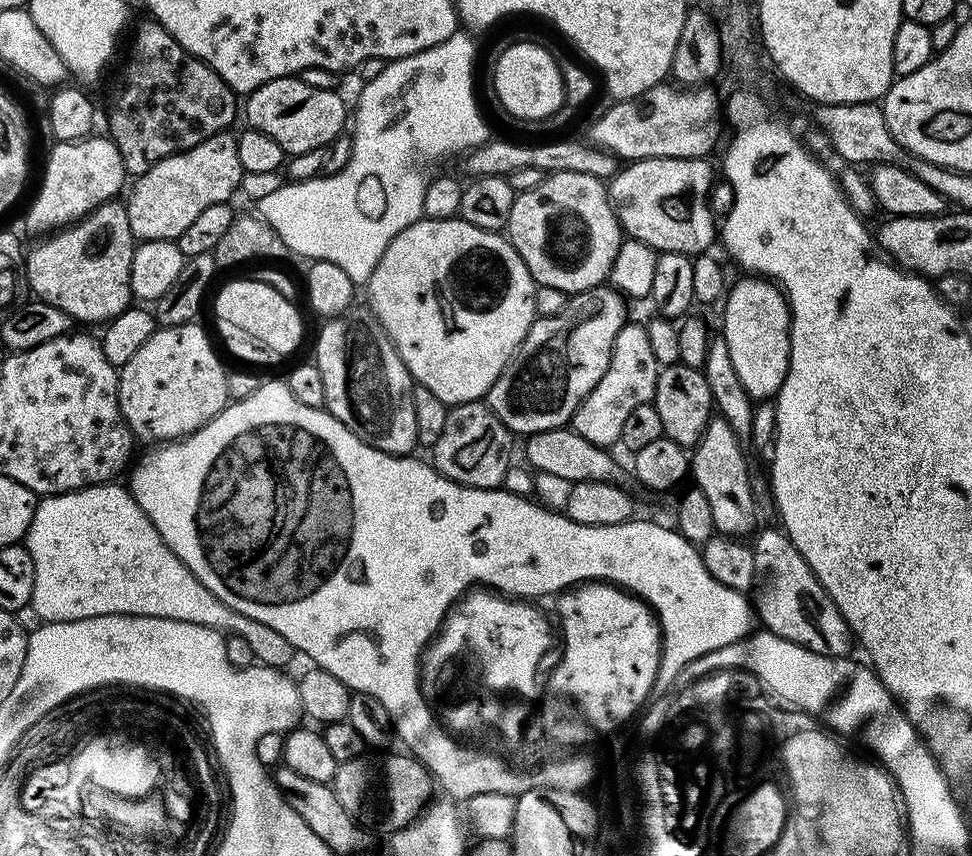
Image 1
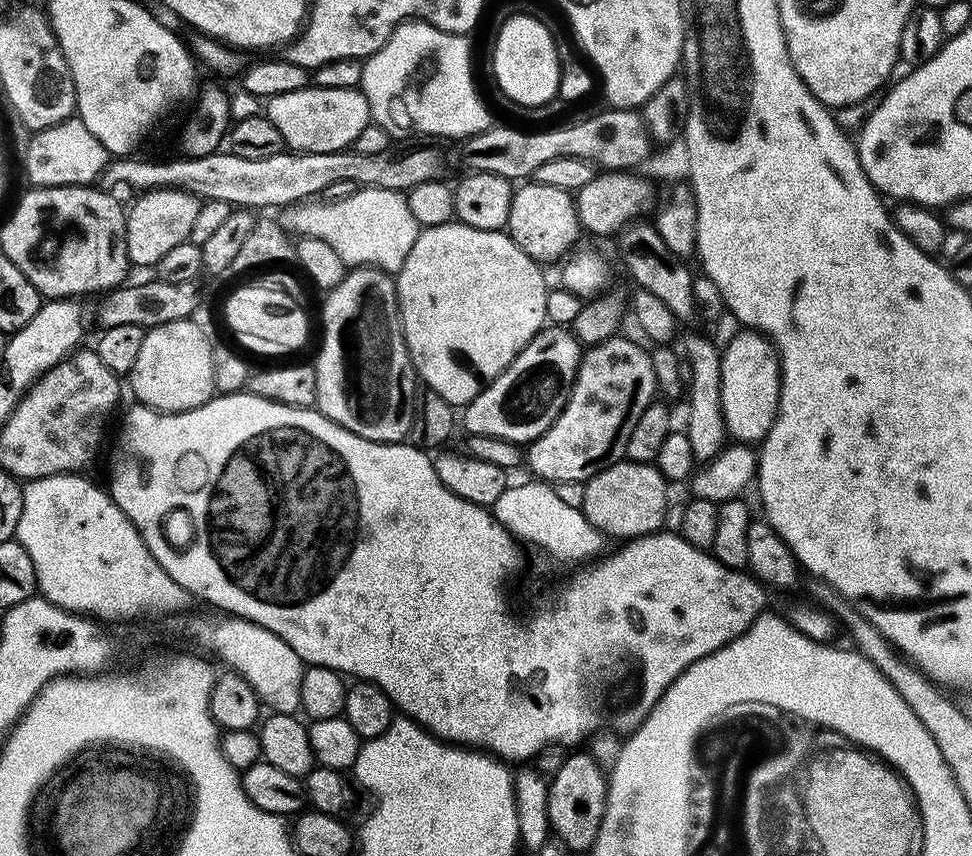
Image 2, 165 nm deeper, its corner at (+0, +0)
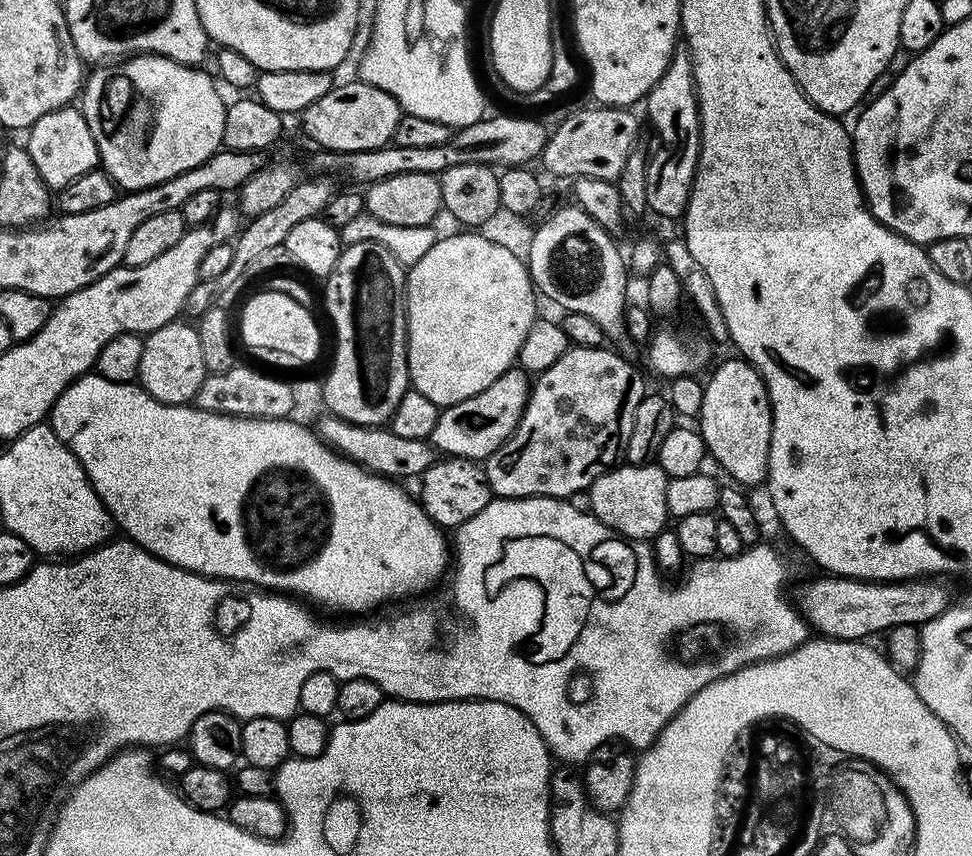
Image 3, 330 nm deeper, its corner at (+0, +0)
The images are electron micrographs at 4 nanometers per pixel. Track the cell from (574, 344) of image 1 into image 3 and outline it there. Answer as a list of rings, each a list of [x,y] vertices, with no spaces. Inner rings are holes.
[[[516,366],[509,368],[497,380],[490,382],[486,390],[474,394],[474,398],[466,398],[441,411],[438,426],[434,426],[430,437],[432,447],[448,458],[487,461],[488,456],[494,454],[510,434],[514,434],[524,407],[528,405],[529,391],[529,373]]]

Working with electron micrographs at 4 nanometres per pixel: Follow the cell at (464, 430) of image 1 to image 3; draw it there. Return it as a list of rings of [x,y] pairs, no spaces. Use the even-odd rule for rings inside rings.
[[[437,459],[436,463],[431,464],[424,475],[419,477],[418,484],[418,499],[424,512],[444,530],[455,530],[470,522],[470,518],[486,510],[486,506],[494,498],[483,467],[475,460]]]

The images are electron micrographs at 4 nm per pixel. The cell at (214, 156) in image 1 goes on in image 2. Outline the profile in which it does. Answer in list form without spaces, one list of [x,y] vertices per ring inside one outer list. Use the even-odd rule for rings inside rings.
[[[154,188],[135,197],[126,215],[126,254],[129,265],[151,269],[173,246],[182,246],[190,238],[190,230],[200,209],[201,197],[175,188]]]

